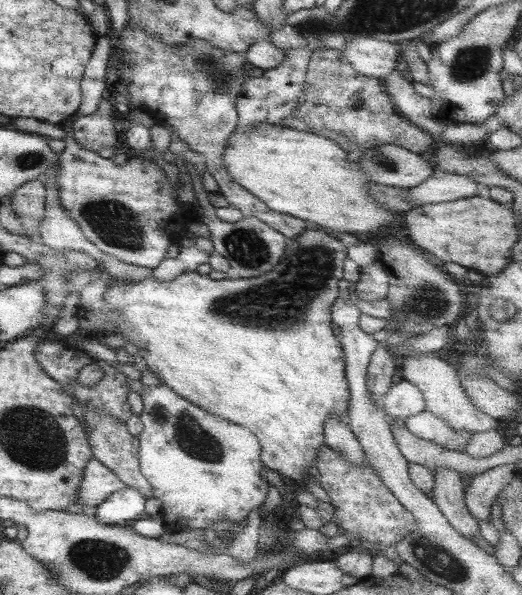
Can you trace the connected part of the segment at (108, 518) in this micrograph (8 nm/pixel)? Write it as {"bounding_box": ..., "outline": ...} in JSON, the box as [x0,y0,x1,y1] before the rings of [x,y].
{"bounding_box":[91,486,146,525],"outline":[[[125,486],[121,491],[112,493],[91,513],[99,523],[126,525],[144,516],[146,500],[139,491]]]}

